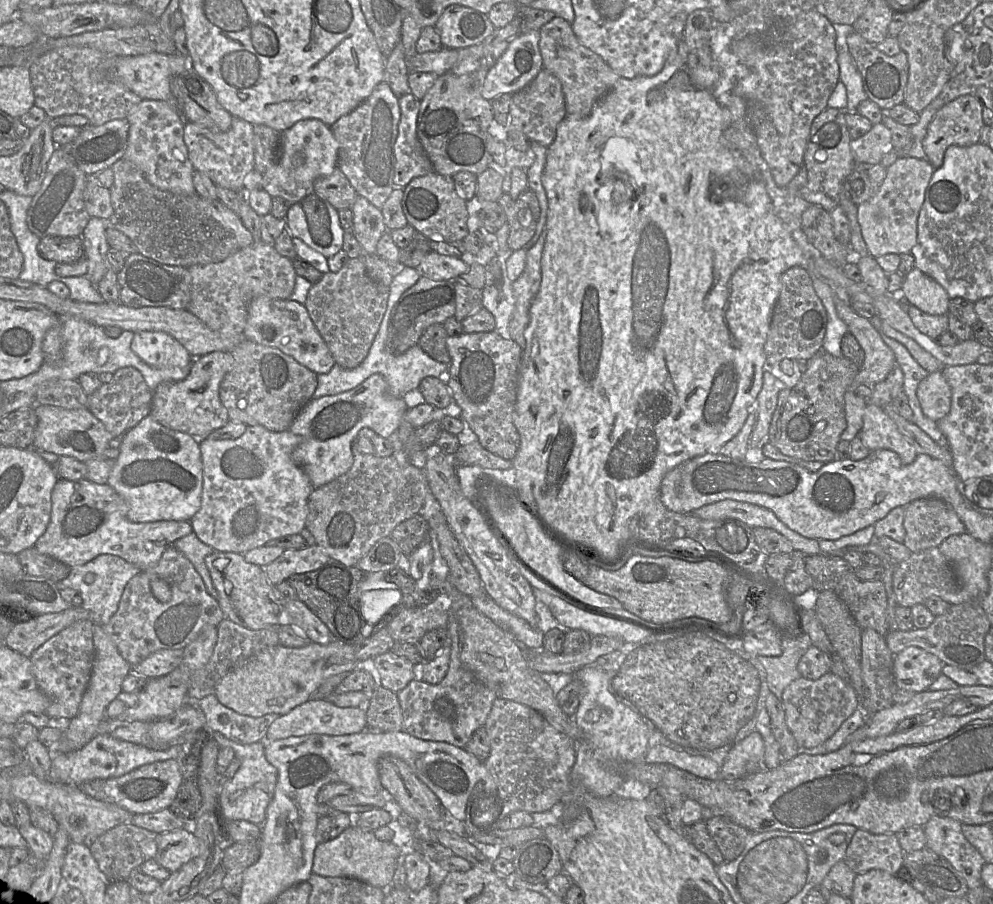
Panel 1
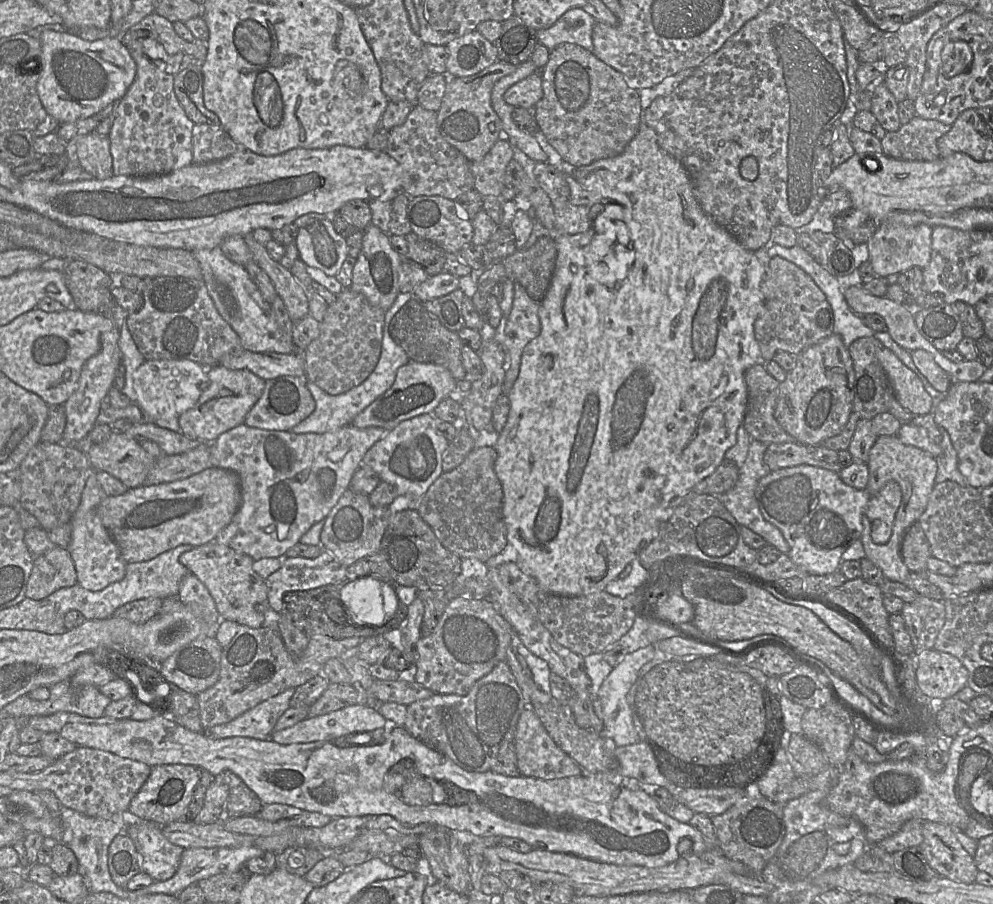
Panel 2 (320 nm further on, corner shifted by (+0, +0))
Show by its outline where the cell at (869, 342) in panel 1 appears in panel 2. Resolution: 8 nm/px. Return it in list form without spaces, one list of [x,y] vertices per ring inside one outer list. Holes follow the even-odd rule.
[[[885,346],[877,351],[877,357],[900,405],[914,415],[928,414],[932,410],[932,399],[915,373]]]

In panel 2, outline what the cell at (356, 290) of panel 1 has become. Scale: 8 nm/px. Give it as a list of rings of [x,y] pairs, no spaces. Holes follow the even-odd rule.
[[[351,287],[344,288],[337,295],[336,301],[327,306],[320,322],[319,336],[301,352],[305,362],[305,376],[330,395],[338,395],[360,385],[375,369],[382,348],[385,311],[372,305],[367,298]]]

